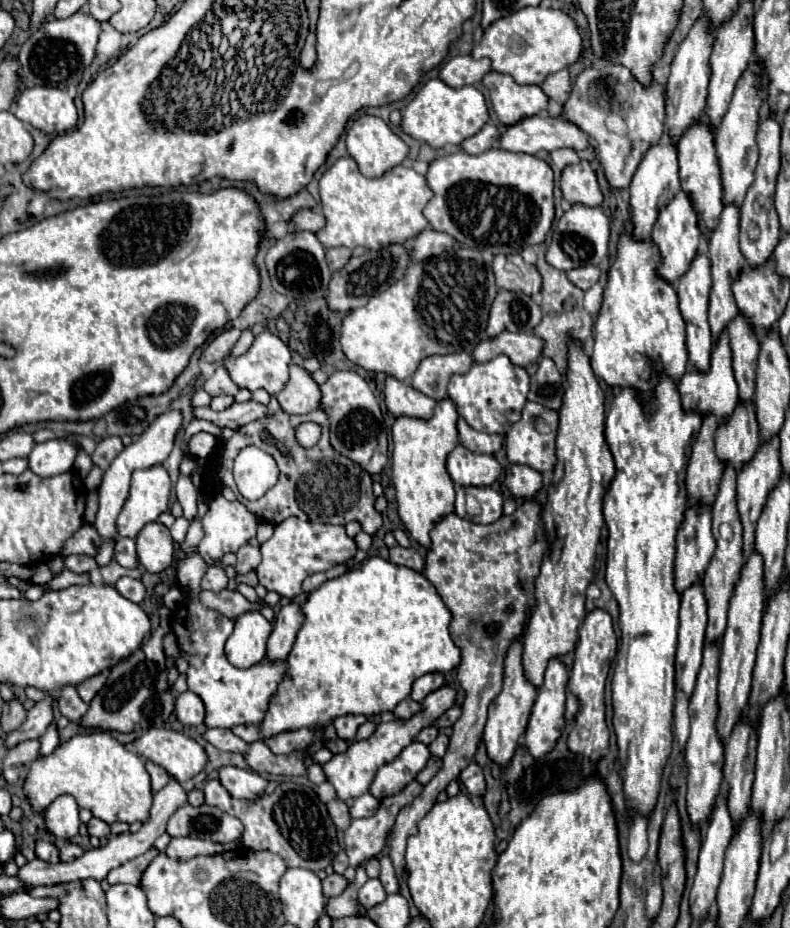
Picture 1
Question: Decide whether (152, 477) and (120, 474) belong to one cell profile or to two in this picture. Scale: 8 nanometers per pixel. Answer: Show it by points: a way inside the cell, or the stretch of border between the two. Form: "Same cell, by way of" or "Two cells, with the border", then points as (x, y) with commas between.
Two cells, with the border (118, 538), (117, 519), (128, 499), (133, 473), (141, 469), (152, 468), (152, 466), (157, 466), (158, 464), (162, 465)

